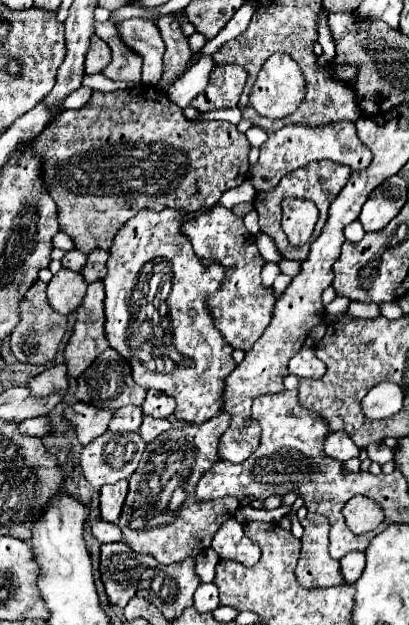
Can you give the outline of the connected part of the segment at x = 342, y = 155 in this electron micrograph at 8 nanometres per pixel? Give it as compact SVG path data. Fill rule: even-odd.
M338 121L334 125L326 125L326 127L316 127L316 129L310 129L310 127L282 127L278 133L270 135L268 141L260 147L260 159L258 159L258 165L256 169L250 171L250 181L254 183L256 191L266 191L266 189L274 189L278 185L278 181L302 167L302 165L308 165L312 161L322 161L322 159L330 159L330 161L336 161L336 163L342 163L342 165L348 165L352 171L358 171L358 169L366 169L370 165L370 159L372 159L372 153L370 149L358 139L356 135L356 127L354 123L346 123L346 121Z

